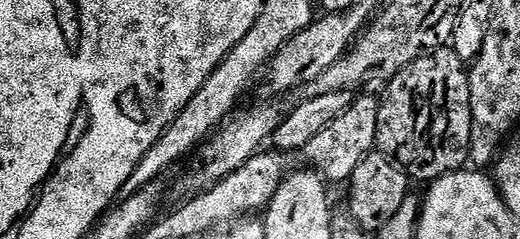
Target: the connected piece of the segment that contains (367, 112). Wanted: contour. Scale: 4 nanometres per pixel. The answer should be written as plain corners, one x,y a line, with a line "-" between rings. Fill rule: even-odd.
364,95
353,98
350,109
346,109
344,115
339,115
334,122
326,125
314,141
310,141
302,150
302,157
310,165
311,170
324,176
329,184
351,180
354,169
368,155
373,154
376,146
376,134
378,133
378,109
379,102
370,96

